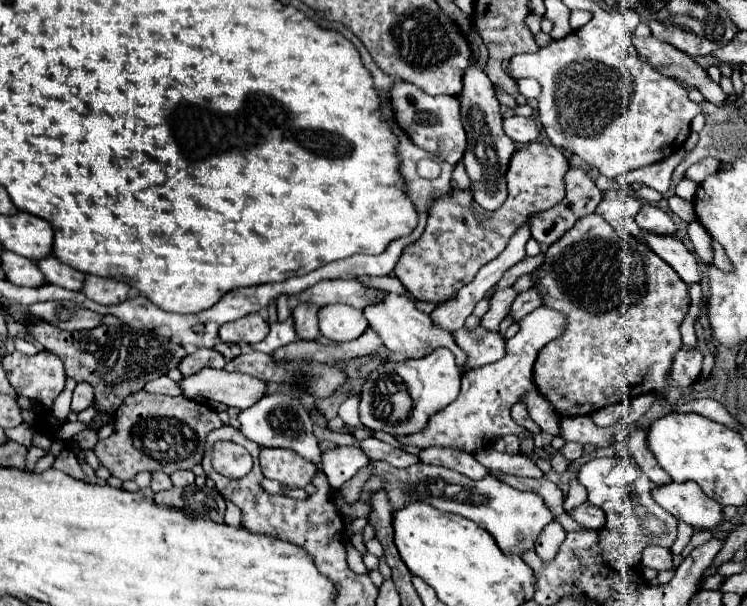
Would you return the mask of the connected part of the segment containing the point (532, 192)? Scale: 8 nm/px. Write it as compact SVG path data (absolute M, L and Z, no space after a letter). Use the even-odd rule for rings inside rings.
M527 143L517 149L507 171L509 197L497 211L485 211L475 201L471 191L451 191L433 203L423 237L409 245L395 265L395 277L407 291L423 301L441 303L459 291L463 283L473 281L475 273L493 261L507 245L515 229L527 221L531 213L555 207L563 197L563 177L569 169L569 159L561 149L549 143Z

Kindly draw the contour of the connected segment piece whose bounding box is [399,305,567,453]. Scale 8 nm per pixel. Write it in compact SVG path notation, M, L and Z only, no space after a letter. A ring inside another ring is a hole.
M543 305L531 311L527 317L523 317L519 325L521 325L519 333L507 341L507 355L503 359L463 375L459 397L441 413L433 415L425 431L401 437L399 441L403 445L417 445L419 449L451 447L451 449L475 453L477 449L489 447L489 443L501 435L509 435L509 433L527 435L527 431L515 425L515 421L511 419L511 405L519 401L519 395L535 389L535 383L533 383L535 357L547 343L551 343L555 337L561 337L565 333L567 317Z

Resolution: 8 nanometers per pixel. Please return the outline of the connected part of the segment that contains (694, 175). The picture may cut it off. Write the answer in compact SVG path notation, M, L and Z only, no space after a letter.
M707 157L707 159L701 159L699 163L691 165L691 167L687 169L687 175L685 175L685 177L691 179L691 181L695 181L695 183L703 183L705 177L709 177L711 173L715 173L719 167L721 167L721 161L719 161L719 159Z

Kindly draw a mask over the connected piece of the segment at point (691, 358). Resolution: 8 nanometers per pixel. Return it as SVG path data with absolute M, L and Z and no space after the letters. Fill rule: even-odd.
M681 349L679 353L675 353L671 365L671 387L693 385L701 375L701 365L703 365L703 355L699 349L689 349L689 351Z

